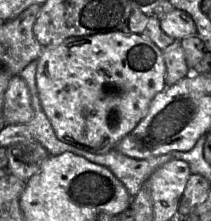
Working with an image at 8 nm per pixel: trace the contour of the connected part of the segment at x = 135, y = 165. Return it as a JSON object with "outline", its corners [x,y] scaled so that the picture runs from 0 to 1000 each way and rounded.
{"outline":[[[370,670],[341,692],[512,760],[588,837],[621,900],[645,891],[664,851],[739,765],[820,715],[810,697],[777,697],[706,719],[635,719],[555,679],[436,692]]]}

